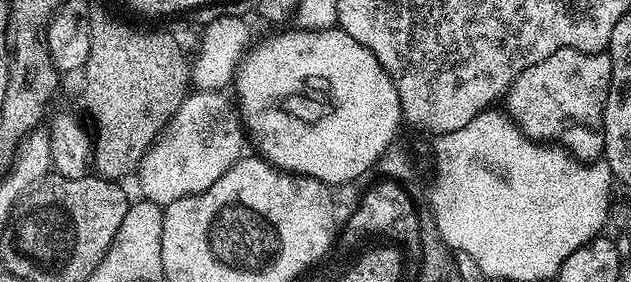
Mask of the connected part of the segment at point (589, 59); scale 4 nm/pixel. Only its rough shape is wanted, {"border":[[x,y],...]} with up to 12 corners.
{"border":[[606,52],[525,68],[506,113],[581,162],[603,152]]}

